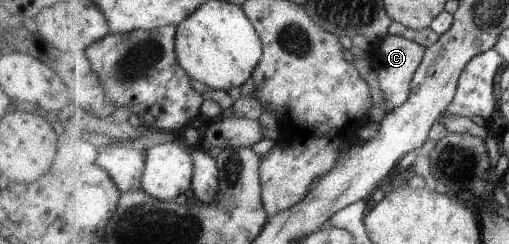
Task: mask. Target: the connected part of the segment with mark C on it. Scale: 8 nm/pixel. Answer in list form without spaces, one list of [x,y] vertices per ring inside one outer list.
[[[391,34],[385,39],[376,41],[369,49],[368,59],[378,74],[379,88],[392,107],[400,107],[410,99],[412,80],[425,56],[426,48],[423,45]]]

